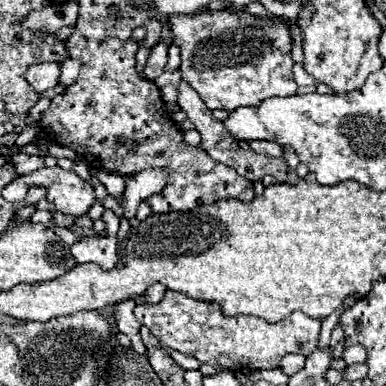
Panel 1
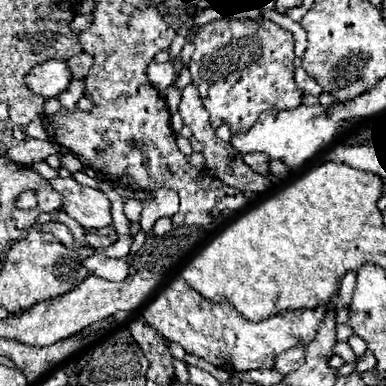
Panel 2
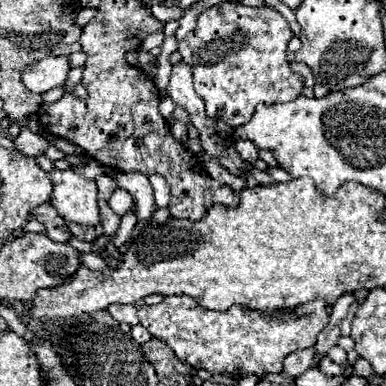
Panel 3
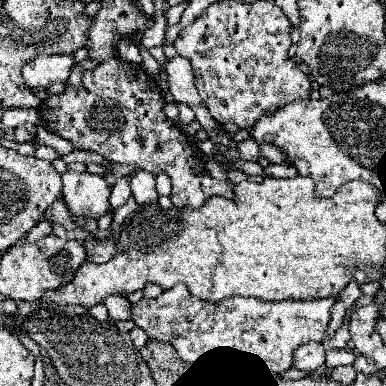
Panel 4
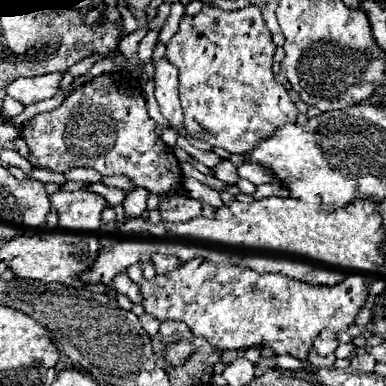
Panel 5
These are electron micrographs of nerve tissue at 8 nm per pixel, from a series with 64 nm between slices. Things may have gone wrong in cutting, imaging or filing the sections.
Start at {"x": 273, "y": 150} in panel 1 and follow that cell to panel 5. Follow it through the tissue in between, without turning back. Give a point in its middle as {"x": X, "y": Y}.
{"x": 226, "y": 172}

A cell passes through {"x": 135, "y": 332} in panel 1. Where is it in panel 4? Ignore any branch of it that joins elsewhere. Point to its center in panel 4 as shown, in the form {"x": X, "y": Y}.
{"x": 121, "y": 311}

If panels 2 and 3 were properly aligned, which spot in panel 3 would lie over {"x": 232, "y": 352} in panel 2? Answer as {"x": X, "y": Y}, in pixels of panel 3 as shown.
{"x": 242, "y": 358}

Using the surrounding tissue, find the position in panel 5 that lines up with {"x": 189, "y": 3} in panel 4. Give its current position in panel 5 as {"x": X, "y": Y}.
{"x": 181, "y": 9}

